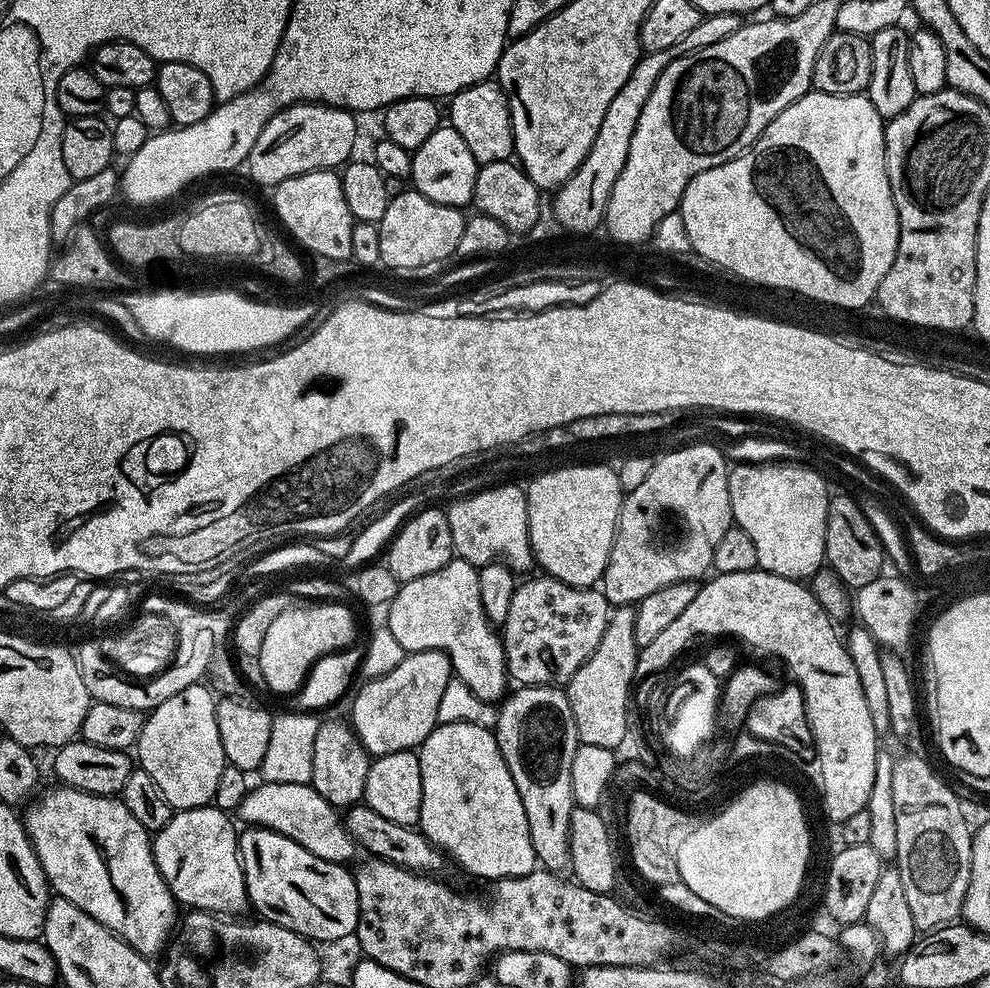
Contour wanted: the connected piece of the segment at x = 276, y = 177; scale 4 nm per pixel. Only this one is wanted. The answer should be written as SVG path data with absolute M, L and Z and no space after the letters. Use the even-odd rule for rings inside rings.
M292 104L266 122L266 130L258 134L258 142L254 142L254 150L250 150L246 169L258 183L269 186L307 172L339 169L353 159L356 120L357 117L347 108L336 108L332 104Z

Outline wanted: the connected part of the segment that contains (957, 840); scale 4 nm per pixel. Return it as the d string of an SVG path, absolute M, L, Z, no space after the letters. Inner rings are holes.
M906 754L895 759L893 771L894 818L897 819L897 847L895 865L905 887L906 902L919 931L930 932L955 921L963 911L968 893L970 866L972 865L972 828L964 816L957 791L932 775L925 760L916 754Z

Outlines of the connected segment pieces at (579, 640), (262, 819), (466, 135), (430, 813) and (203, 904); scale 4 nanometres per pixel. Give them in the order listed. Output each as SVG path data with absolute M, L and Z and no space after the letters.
M547 574L517 583L502 626L509 677L517 685L567 685L598 650L608 625L610 605L599 587L575 588Z
M260 782L242 798L238 809L238 816L245 821L245 825L254 828L269 828L310 850L323 860L329 860L335 864L347 865L358 853L356 839L348 833L341 813L332 807L318 790L314 790L311 784L269 784Z
M491 79L482 81L469 88L464 88L451 97L446 116L450 119L450 127L462 134L466 146L470 146L470 154L474 154L477 165L490 162L512 160L516 147L514 146L514 130L512 129L512 115L508 105L508 95L499 83Z
M474 722L437 723L426 742L420 745L418 755L422 770L422 810L418 828L429 842L451 859L453 856L470 875L481 876L487 882L537 871L538 861L530 842L526 810L522 810L518 786L514 786L514 778L506 766L506 758L502 758L493 729L483 728Z
M205 806L203 808L182 808L173 811L170 822L166 822L166 826L162 826L162 830L152 836L152 853L154 854L154 862L158 866L158 870L162 874L162 878L168 883L168 888L172 892L172 896L176 899L177 905L187 907L192 910L202 912L210 912L213 914L240 914L243 908L249 907L248 895L246 894L246 882L244 881L244 867L240 861L240 845L238 843L238 828L232 825L233 817L227 812L223 812L221 808L215 806Z

